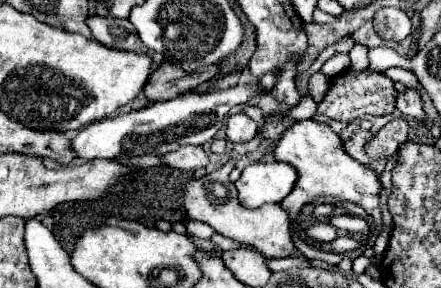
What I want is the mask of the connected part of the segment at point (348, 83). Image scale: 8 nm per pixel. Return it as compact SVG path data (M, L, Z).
M348 68L330 80L328 92L324 100L318 104L318 112L346 124L356 122L358 118L364 118L364 116L388 116L394 112L396 94L398 92L394 88L394 82L382 72L374 72L370 68L364 72L354 72L352 68Z

